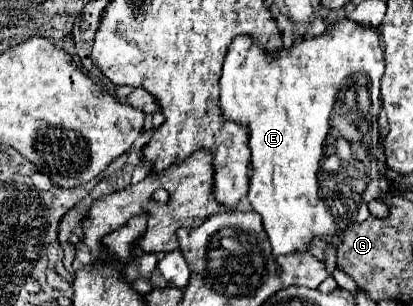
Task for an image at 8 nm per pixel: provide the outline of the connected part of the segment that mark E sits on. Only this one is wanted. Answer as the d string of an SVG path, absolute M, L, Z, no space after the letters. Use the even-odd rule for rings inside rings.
M339 18L323 36L315 38L303 38L299 44L293 44L291 48L279 48L277 52L265 50L261 44L253 42L249 36L237 36L229 48L223 62L223 74L221 74L221 110L227 120L241 122L249 126L249 148L251 148L251 164L255 166L255 174L251 178L249 186L249 202L255 212L261 214L265 232L269 236L269 242L273 246L273 254L291 254L291 252L305 252L313 238L339 234L349 222L363 222L369 218L368 204L377 198L381 190L388 190L389 180L392 186L393 180L379 174L377 159L370 160L369 171L371 178L363 200L357 206L355 216L347 216L347 222L335 218L331 210L325 206L321 196L317 194L317 174L321 168L321 152L323 144L329 132L329 120L333 112L333 102L337 102L337 96L341 90L347 90L349 86L367 86L369 98L373 102L373 112L363 112L370 126L371 152L376 153L378 148L378 117L381 110L380 105L380 83L381 76L385 70L383 60L383 48L379 44L379 28L361 26L359 22L351 22L349 18Z

